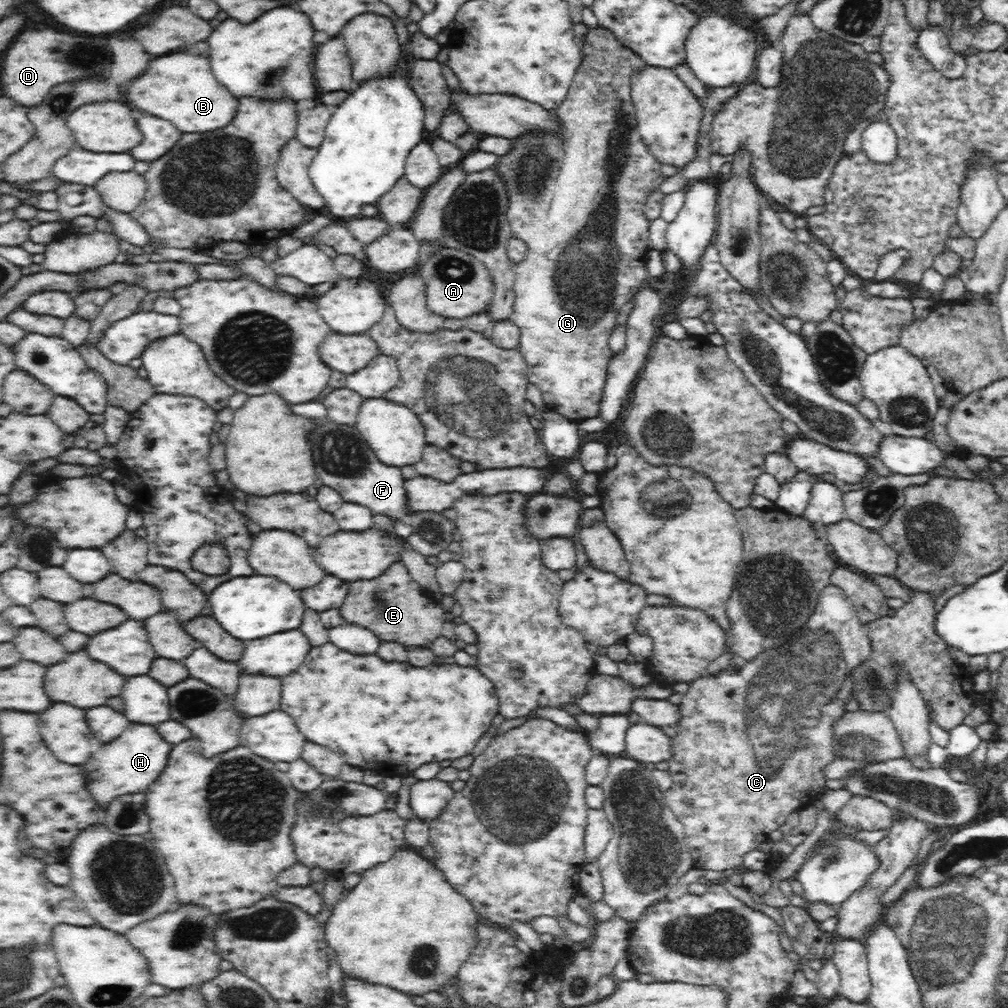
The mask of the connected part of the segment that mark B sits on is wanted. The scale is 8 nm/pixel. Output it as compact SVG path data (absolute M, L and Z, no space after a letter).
M170 54L154 60L142 76L135 78L128 88L128 102L138 110L154 114L172 122L180 132L210 132L230 124L236 112L236 100L212 76L210 61L203 56Z

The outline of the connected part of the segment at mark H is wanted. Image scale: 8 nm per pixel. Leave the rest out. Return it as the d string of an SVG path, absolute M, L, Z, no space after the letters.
M130 724L122 736L104 744L98 752L90 757L90 762L82 766L87 791L90 791L92 798L102 807L104 812L120 796L145 794L150 784L164 770L170 748L172 746L168 746L168 742L164 742L160 738L154 727Z

